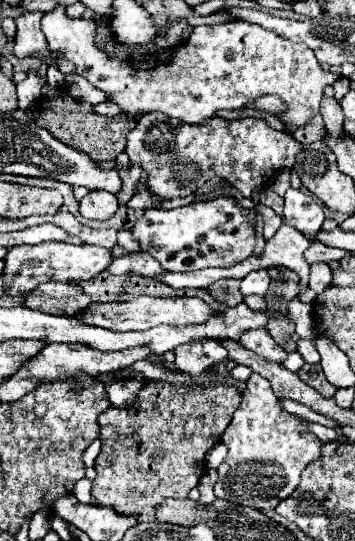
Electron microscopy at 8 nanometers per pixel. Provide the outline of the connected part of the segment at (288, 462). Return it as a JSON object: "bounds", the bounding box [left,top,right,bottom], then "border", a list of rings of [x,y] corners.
{"bounds":[215,372,319,510],"border":[[[257,372],[247,380],[241,406],[221,434],[221,442],[229,448],[229,454],[223,466],[217,468],[219,480],[215,484],[215,496],[257,510],[275,508],[285,500],[299,486],[299,476],[305,466],[319,458],[319,440],[305,424],[279,406],[269,382]]]}

